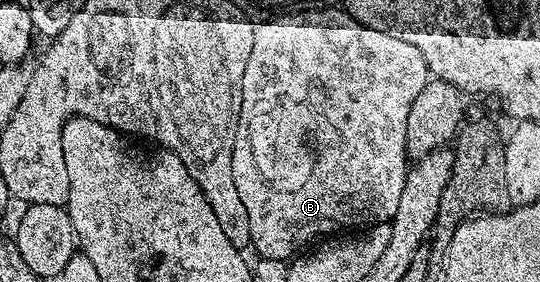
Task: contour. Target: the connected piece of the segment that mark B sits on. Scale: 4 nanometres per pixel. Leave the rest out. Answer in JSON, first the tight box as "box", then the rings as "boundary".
{"box":[231,16,429,260],"boundary":[[[275,16],[270,20],[260,21],[255,27],[253,52],[249,52],[249,64],[245,64],[243,95],[239,105],[239,127],[235,133],[235,147],[231,157],[233,184],[237,188],[237,196],[249,220],[251,246],[259,253],[260,259],[287,260],[298,255],[308,244],[324,236],[350,231],[347,230],[350,226],[366,228],[379,222],[391,222],[401,201],[409,169],[407,153],[409,110],[413,108],[413,102],[417,100],[417,96],[421,96],[421,88],[425,88],[429,80],[427,55],[420,46],[411,41],[410,37],[369,28],[350,16],[344,17],[344,22],[302,22],[299,18],[291,17],[295,16]]]}

